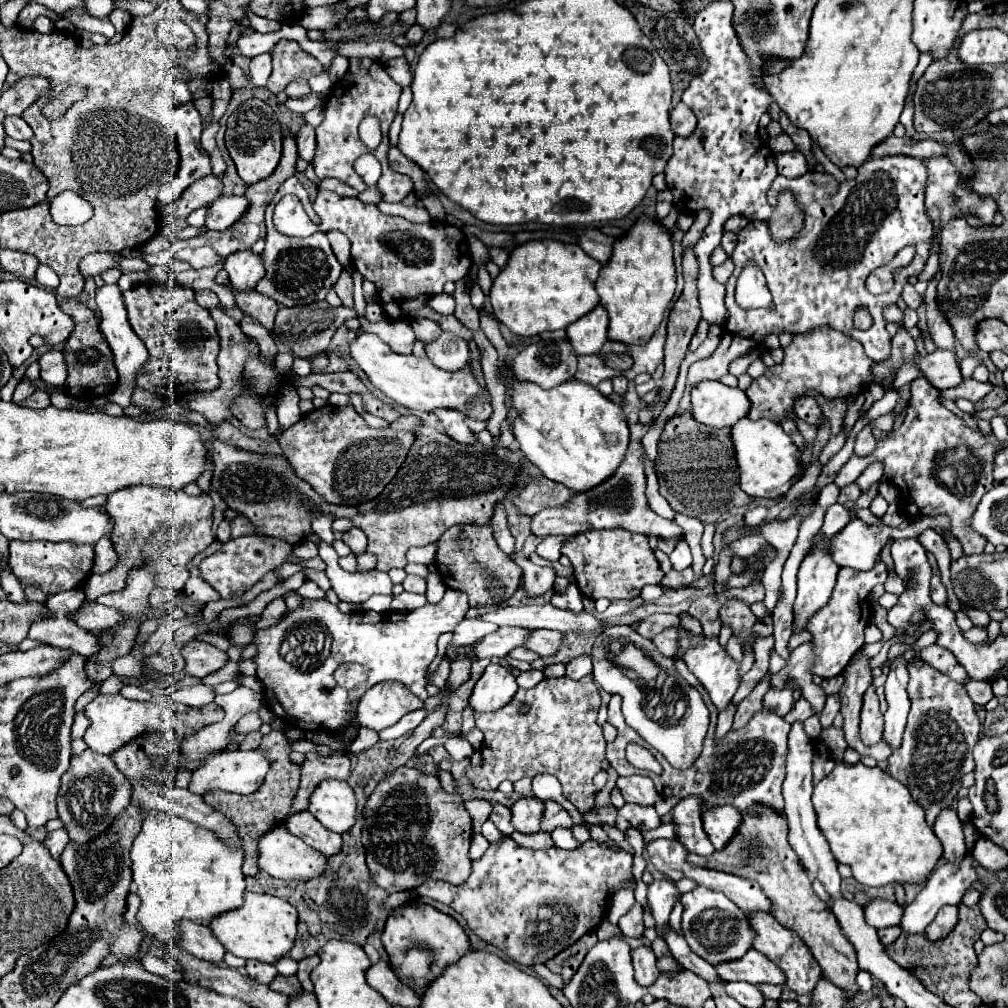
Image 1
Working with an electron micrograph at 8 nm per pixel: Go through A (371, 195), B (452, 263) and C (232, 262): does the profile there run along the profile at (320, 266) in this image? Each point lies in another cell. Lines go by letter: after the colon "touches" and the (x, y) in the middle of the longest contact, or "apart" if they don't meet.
A: apart
B: touches (316, 213)
C: touches (265, 270)

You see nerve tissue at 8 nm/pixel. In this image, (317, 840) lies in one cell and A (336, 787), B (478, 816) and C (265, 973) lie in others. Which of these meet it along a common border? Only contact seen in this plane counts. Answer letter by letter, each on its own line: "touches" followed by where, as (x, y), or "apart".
A: touches (323, 824)
B: apart
C: apart

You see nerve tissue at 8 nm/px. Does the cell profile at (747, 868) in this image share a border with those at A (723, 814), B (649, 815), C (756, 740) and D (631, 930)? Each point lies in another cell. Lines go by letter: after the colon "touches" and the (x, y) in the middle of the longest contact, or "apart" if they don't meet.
A: touches (734, 836)
B: apart
C: touches (763, 806)
D: apart

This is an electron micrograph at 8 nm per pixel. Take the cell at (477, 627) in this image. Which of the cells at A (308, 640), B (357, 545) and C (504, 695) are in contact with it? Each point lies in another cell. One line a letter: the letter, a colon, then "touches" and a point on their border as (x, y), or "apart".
A: touches (458, 624)
B: apart
C: apart

